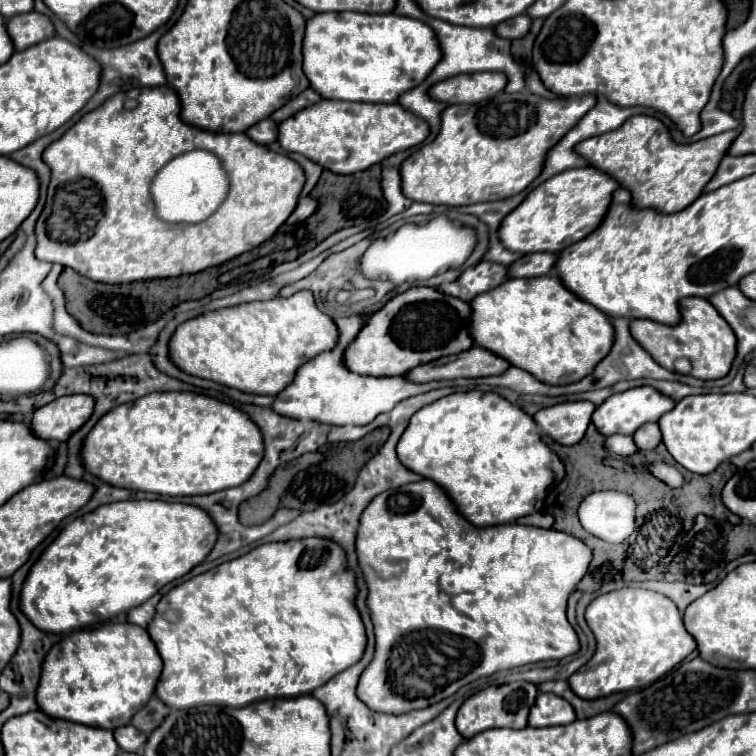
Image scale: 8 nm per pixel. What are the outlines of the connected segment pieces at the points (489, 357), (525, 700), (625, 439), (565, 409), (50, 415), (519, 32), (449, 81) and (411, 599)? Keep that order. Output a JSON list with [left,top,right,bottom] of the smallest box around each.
[[406,348,510,382],[456,682,538,738],[604,434,638,456],[534,402,596,446],[30,394,94,442],[494,14,530,40],[428,72,506,104],[354,480,592,712]]

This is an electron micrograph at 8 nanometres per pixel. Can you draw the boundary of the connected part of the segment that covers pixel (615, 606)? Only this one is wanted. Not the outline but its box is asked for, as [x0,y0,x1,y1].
[568,588,696,698]

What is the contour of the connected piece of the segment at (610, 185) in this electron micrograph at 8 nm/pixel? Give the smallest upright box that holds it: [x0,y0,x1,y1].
[498,166,618,254]

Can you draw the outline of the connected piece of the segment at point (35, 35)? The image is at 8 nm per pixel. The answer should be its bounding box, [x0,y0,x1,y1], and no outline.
[6,12,54,52]

